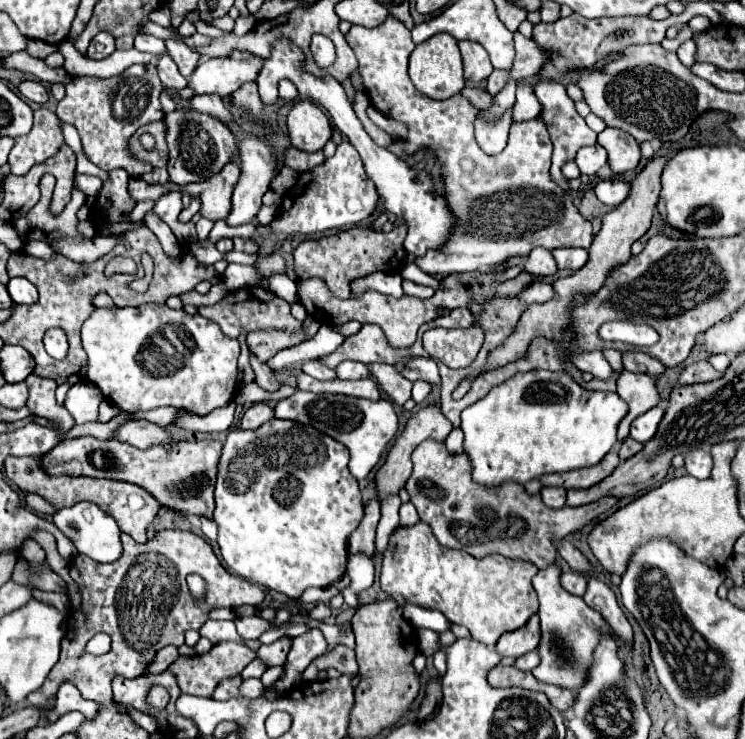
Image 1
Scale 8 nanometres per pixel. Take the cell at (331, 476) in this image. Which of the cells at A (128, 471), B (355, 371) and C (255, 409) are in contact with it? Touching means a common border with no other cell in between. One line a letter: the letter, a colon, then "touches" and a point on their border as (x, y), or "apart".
A: touches (216, 479)
B: apart
C: touches (258, 428)

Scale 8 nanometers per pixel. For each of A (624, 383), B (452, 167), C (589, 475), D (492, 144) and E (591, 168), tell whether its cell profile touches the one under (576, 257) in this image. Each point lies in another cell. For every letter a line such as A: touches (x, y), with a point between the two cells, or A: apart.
A: apart
B: touches (570, 247)
C: apart
D: apart
E: apart

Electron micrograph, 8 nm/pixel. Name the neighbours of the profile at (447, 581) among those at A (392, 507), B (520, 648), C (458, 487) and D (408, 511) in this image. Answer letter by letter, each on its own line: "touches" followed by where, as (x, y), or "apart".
A: touches (388, 539)
B: touches (514, 630)
C: touches (472, 554)
D: touches (410, 525)

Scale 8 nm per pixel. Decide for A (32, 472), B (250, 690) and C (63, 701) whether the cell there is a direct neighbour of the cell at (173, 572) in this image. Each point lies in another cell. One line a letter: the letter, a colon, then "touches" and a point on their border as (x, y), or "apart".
A: touches (134, 538)
B: apart
C: touches (78, 689)

